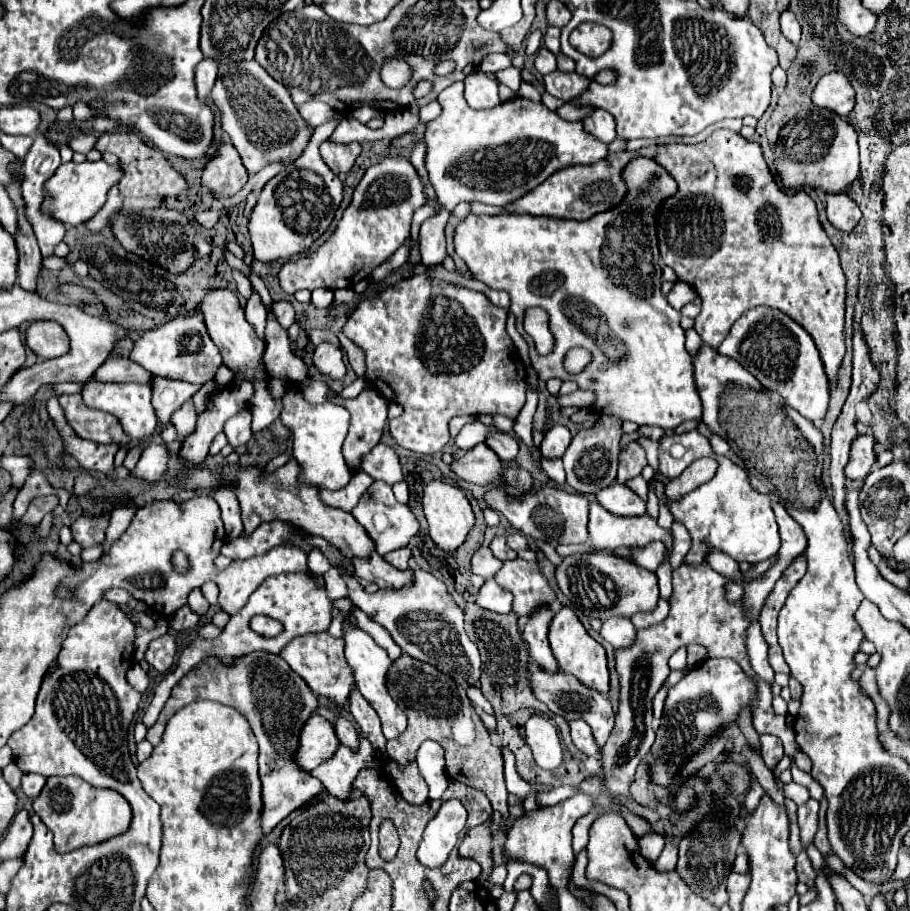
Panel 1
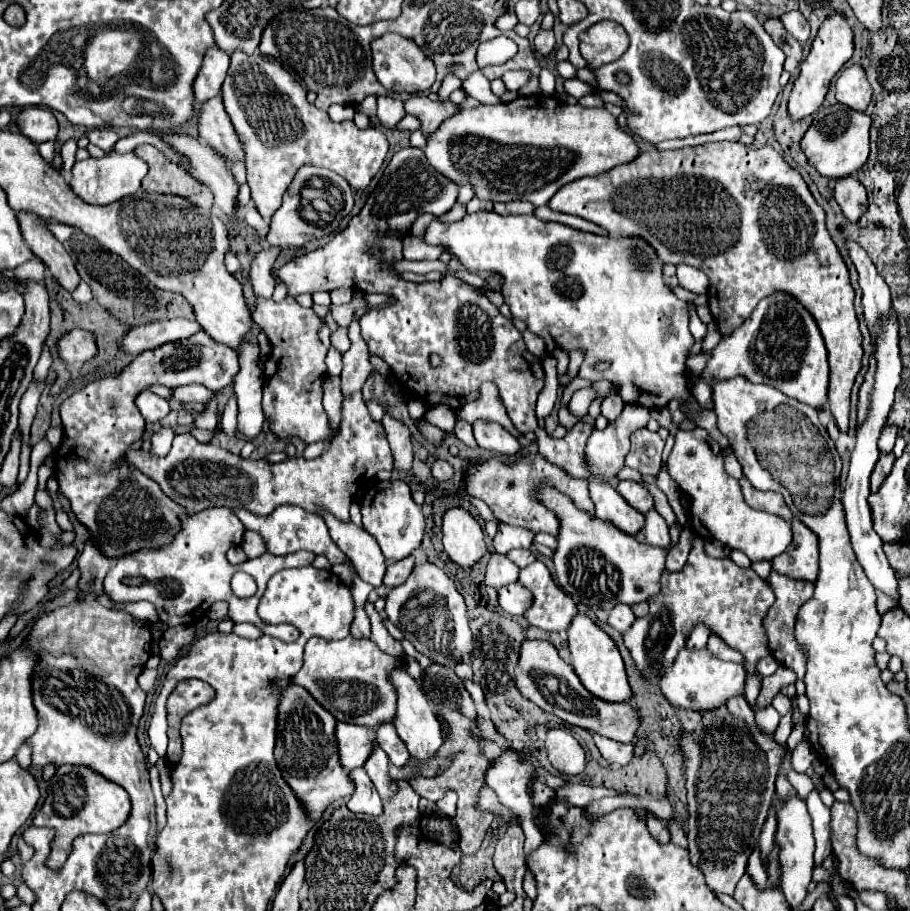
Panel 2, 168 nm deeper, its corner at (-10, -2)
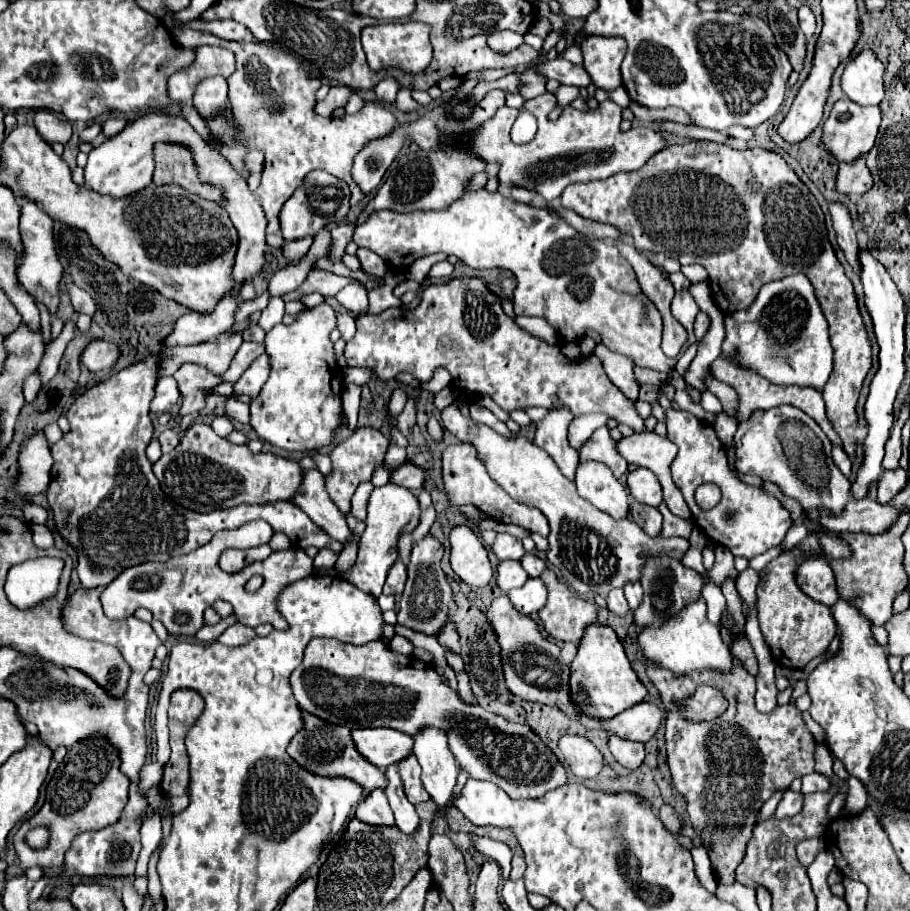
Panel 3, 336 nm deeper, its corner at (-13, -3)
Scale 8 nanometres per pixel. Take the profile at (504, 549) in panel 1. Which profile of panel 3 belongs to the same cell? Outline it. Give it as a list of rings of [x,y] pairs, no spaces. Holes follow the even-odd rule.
[[[526,553],[522,559],[520,559],[524,571],[530,575],[530,577],[538,577],[544,569],[546,569],[546,563],[538,557],[538,555],[532,555],[532,553]]]

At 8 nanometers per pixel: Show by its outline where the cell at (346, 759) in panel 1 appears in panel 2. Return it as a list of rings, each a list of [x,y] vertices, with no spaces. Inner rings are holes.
[[[363,768],[353,770],[353,782],[357,784],[357,788],[355,788],[347,808],[351,812],[363,812],[363,814],[371,814],[371,816],[381,816],[383,802],[377,796],[377,790],[373,788],[373,782],[363,772]]]

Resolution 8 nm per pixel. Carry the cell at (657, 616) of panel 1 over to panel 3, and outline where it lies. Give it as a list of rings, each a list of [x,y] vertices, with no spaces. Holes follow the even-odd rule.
[[[634,583],[634,585],[626,585],[626,587],[624,587],[624,593],[626,593],[626,599],[628,599],[628,603],[630,603],[630,609],[634,611],[634,609],[640,605],[642,597],[644,597],[640,583]]]

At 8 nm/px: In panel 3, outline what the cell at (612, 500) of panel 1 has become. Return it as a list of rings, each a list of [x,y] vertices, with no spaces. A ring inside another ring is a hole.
[[[636,469],[628,473],[628,491],[634,501],[658,507],[662,501],[662,487],[658,477],[648,469]]]

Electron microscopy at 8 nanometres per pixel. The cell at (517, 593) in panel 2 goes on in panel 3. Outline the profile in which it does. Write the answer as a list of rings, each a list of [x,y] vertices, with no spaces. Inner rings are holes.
[[[536,577],[536,579],[528,579],[522,587],[518,589],[512,589],[508,593],[514,609],[518,613],[524,613],[524,615],[530,615],[530,613],[536,613],[538,609],[544,607],[546,603],[546,587],[544,583]]]

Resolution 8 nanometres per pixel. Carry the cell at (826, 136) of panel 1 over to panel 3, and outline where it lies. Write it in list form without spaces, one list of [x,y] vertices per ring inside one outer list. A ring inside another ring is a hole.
[[[840,99],[838,103],[834,103],[830,117],[822,125],[822,145],[836,161],[852,163],[872,149],[878,127],[880,127],[880,109],[878,107],[860,107],[850,99]]]

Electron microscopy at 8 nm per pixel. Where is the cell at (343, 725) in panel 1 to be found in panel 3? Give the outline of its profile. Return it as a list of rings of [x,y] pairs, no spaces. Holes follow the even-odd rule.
[[[396,765],[384,767],[384,775],[388,777],[388,789],[384,789],[384,793],[388,797],[392,811],[394,811],[396,825],[402,833],[410,835],[418,827],[418,815],[416,815],[414,805],[408,801],[408,797],[404,797],[404,785],[400,785],[398,767]]]

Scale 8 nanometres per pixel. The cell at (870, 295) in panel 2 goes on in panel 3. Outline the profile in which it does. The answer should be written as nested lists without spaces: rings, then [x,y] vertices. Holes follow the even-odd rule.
[[[830,203],[830,213],[832,213],[834,231],[838,235],[838,245],[842,247],[852,269],[856,273],[860,273],[860,269],[856,269],[856,249],[860,249],[860,245],[858,245],[858,239],[856,239],[856,231],[854,231],[852,219],[848,215],[848,209],[840,203]]]

